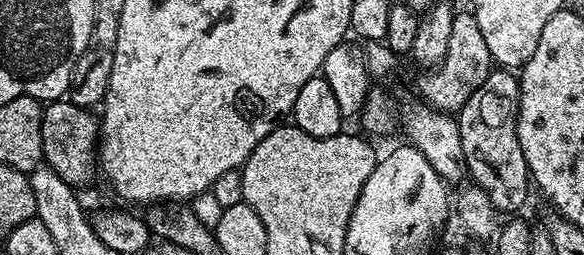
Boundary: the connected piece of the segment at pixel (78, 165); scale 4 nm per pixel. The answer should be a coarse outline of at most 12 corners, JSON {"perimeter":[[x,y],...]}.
{"perimeter":[[89,109],[42,111],[45,165],[69,186],[96,174],[100,130]]}

